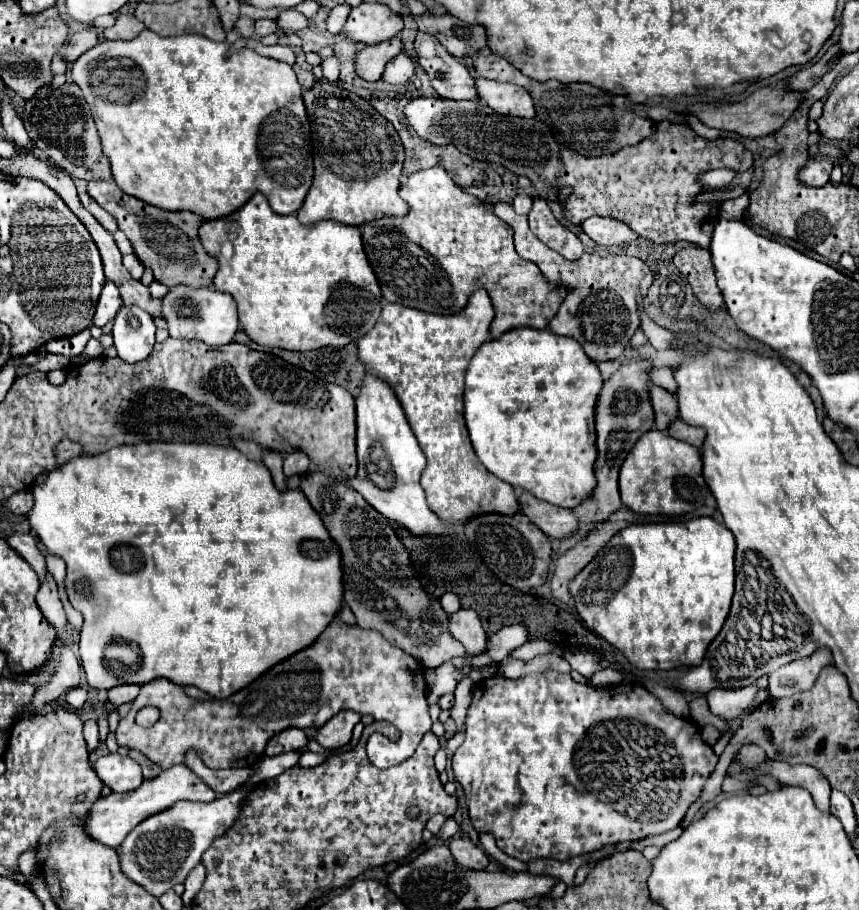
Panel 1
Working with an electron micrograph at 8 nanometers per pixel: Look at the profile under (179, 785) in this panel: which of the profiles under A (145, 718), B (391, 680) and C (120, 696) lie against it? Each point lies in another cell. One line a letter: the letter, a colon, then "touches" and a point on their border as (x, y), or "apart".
A: apart
B: touches (173, 766)
C: apart

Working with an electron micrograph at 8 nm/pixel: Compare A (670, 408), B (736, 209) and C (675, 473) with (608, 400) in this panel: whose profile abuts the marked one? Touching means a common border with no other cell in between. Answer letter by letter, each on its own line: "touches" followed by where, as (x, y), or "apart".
A: touches (652, 406)
B: apart
C: touches (623, 462)

